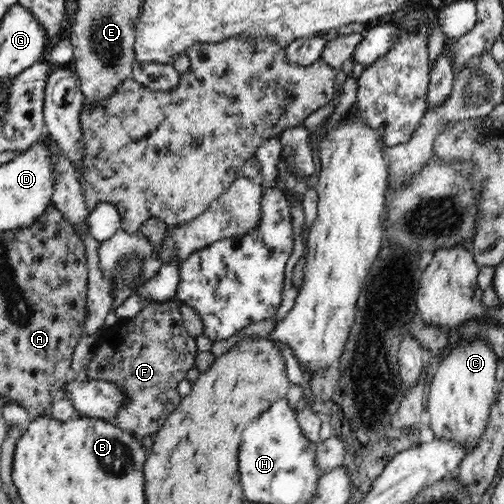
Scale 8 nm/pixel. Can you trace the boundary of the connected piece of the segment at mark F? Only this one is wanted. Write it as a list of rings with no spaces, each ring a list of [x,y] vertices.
[[[176,300],[152,302],[144,306],[137,315],[118,320],[114,326],[107,329],[102,328],[95,340],[92,356],[81,373],[86,380],[103,380],[121,388],[123,403],[111,421],[118,428],[139,438],[157,433],[167,416],[180,402],[181,397],[176,388],[186,378],[186,372],[195,366],[195,357],[199,354],[195,338],[184,327],[179,307],[180,303]]]

